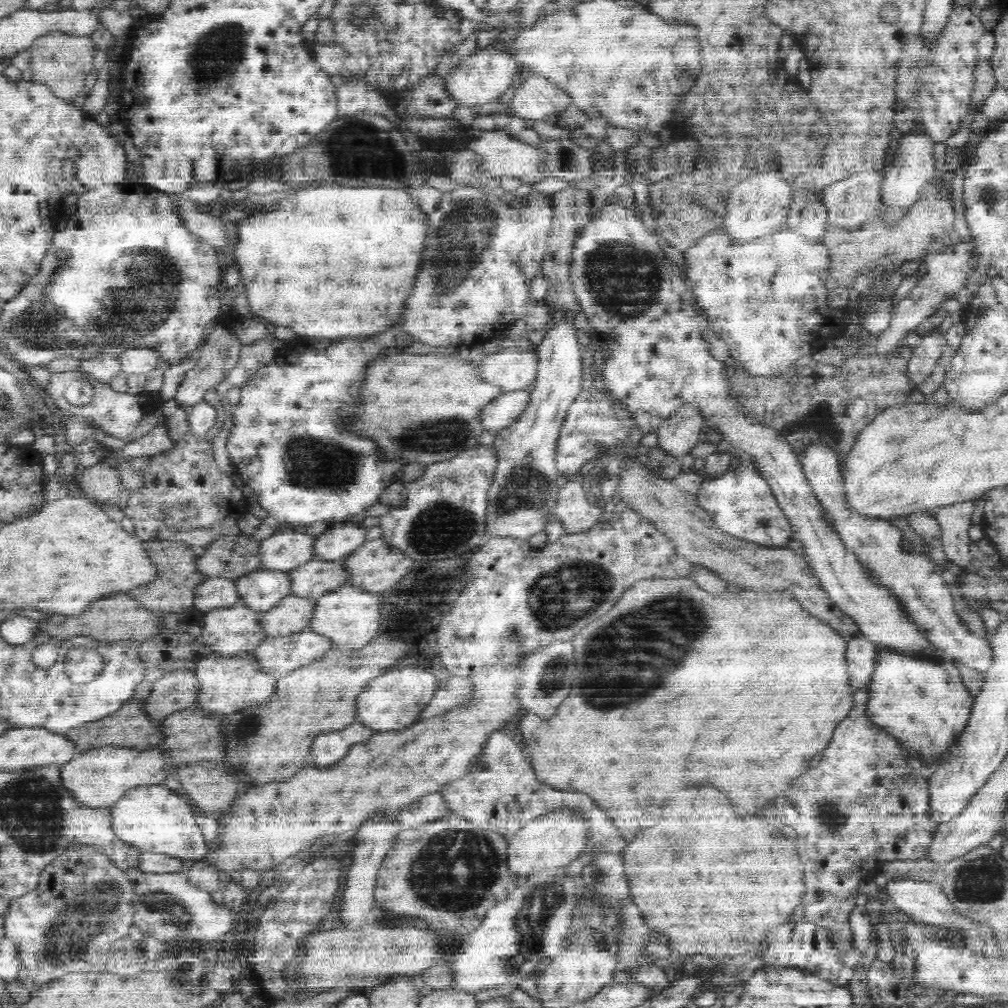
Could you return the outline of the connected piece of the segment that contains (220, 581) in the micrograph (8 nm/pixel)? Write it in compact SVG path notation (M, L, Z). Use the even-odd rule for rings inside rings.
M222 576L208 577L194 594L193 606L206 613L242 603L235 580Z

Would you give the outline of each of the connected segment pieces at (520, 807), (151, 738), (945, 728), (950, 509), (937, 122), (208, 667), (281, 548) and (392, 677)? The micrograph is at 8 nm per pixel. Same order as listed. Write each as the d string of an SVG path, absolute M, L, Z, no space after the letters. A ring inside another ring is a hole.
M504 730L493 732L489 736L486 753L477 758L477 762L474 766L474 770L470 770L466 773L466 776L453 780L452 782L445 784L440 790L446 797L447 803L450 806L450 811L458 813L466 819L476 823L480 828L486 830L496 830L500 834L506 834L510 837L514 835L518 830L521 830L527 823L530 823L538 814L546 813L555 810L559 807L580 808L588 814L590 818L590 824L592 824L592 834L590 834L590 844L604 844L606 850L624 850L626 844L618 838L618 830L614 826L614 822L610 820L608 812L602 810L588 794L584 792L572 792L572 790L564 790L564 788L556 788L551 784L546 784L537 778L537 772L531 763L528 755L524 756L524 751L520 747L518 742L512 739L512 734L505 733Z
M147 699L128 701L120 710L104 716L94 722L86 722L80 726L71 728L65 732L76 744L79 752L89 751L93 748L114 745L133 746L134 748L146 748L161 744L166 738L163 721L154 720L147 712Z
M880 648L880 653L884 654L886 658L880 656L880 666L877 666L878 672L876 672L873 682L870 683L870 700L867 708L870 720L873 720L878 726L882 727L886 733L892 735L895 739L898 739L900 746L906 750L906 752L913 754L913 758L918 758L922 764L932 767L932 769L934 769L932 774L934 774L937 771L937 768L942 764L946 754L948 754L949 750L956 744L956 739L967 727L975 698L970 696L968 689L966 689L966 686L960 681L960 673L958 673L958 669L954 667L952 662L938 663L930 660L916 659L906 655L899 655L894 652L887 652L886 650L883 650L883 648Z
M973 501L936 506L931 515L940 526L943 550L949 560L966 567L973 556L968 553L969 528L972 523Z
M955 4L954 10L949 14L949 23L944 28L942 36L933 42L933 47L924 47L918 38L910 41L905 46L900 68L898 69L899 83L896 87L896 95L904 100L904 109L896 113L893 118L893 126L901 132L908 130L908 126L914 122L916 114L931 139L936 143L944 142L946 136L954 134L960 127L961 118L968 114L968 100L972 92L972 64L977 56L977 43L984 34L984 24L979 17L974 15L969 6ZM914 64L925 64L927 69L919 76L921 88L917 99L912 99L910 94L914 90Z
M244 650L232 656L212 653L209 657L202 657L194 669L199 678L199 700L196 704L211 714L229 715L266 704L278 690L278 677L265 668L254 650Z
M293 527L282 533L274 533L261 542L263 567L291 571L301 564L317 558L315 554L316 537L295 530Z
M430 666L391 668L377 679L370 680L370 688L366 688L362 696L358 696L357 720L377 732L402 730L410 726L434 696L442 675L440 670L432 670Z

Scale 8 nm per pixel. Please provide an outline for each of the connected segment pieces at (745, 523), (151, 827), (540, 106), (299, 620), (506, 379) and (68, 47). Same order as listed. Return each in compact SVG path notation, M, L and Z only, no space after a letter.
M744 466L740 472L728 470L720 477L705 481L695 495L700 508L703 508L717 524L717 528L739 539L751 540L764 546L783 546L793 538L792 525L780 508L777 498L766 478L756 470L750 480L740 480L744 476Z
M164 784L136 787L126 792L112 807L112 819L116 836L146 853L204 860L212 852L196 822L191 805Z
M523 71L517 81L514 97L501 107L523 119L544 119L566 108L572 99L540 73Z
M292 594L282 599L274 608L263 611L264 632L268 637L281 634L288 636L290 633L300 632L308 628L314 620L318 601L308 596Z
M536 347L506 348L482 357L482 376L506 392L534 384L538 375L539 355Z
M52 30L37 36L29 46L32 81L47 86L58 98L70 101L83 94L83 85L90 72L94 72L96 46L90 36L78 36L63 30Z

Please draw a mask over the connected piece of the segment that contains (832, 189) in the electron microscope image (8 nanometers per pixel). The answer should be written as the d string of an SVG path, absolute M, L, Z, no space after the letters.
M864 168L844 180L825 186L822 190L823 201L829 208L829 222L844 228L854 228L881 217L883 214L881 182L885 179L884 174L886 170L883 168Z

